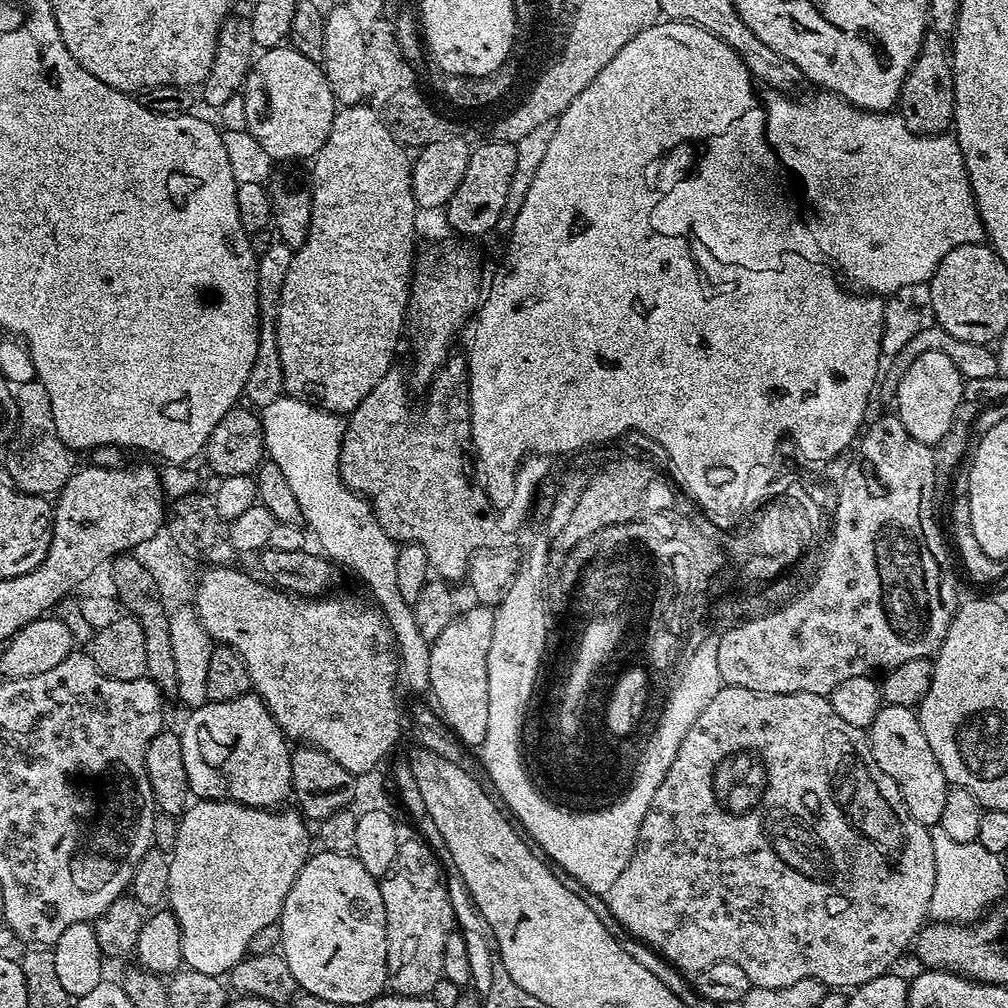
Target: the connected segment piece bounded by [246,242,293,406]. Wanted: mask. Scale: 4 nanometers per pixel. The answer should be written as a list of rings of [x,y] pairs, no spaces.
[[[273,242],[265,252],[258,256],[258,310],[260,311],[260,341],[258,358],[254,358],[254,367],[250,369],[250,378],[246,389],[246,400],[249,405],[263,406],[274,402],[285,395],[282,358],[278,358],[276,341],[276,315],[282,294],[282,282],[286,282],[286,270],[292,261],[293,249],[281,242]]]

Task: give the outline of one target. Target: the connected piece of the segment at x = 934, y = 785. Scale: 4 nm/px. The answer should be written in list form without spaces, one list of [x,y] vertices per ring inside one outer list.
[[[884,704],[874,718],[870,729],[870,739],[872,741],[872,753],[878,766],[886,774],[890,774],[890,778],[894,778],[894,782],[906,802],[906,810],[909,814],[926,826],[939,825],[950,785],[947,778],[942,774],[942,766],[938,766],[938,758],[934,758],[934,750],[930,750],[930,742],[926,742],[926,734],[922,734],[919,715],[906,706]]]

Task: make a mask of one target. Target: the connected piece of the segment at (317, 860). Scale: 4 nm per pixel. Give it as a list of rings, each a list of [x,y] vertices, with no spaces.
[[[323,850],[309,855],[307,862],[302,866],[298,878],[294,878],[294,886],[290,886],[290,894],[286,894],[286,902],[282,906],[282,914],[278,921],[280,928],[279,951],[284,957],[286,966],[290,966],[290,974],[294,974],[297,989],[303,990],[309,996],[326,998],[326,1002],[342,1002],[346,1006],[352,1004],[371,1005],[373,1000],[385,995],[388,988],[388,951],[386,950],[386,906],[382,906],[380,880],[362,866],[362,862],[355,855],[347,852],[326,852]]]

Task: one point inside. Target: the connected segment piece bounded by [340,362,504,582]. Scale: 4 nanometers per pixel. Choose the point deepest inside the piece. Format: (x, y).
(412, 467)

